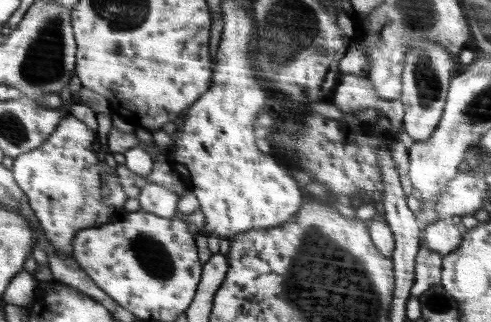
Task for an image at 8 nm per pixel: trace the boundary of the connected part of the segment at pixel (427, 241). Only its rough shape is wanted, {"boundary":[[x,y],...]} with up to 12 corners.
{"boundary":[[452,218],[429,223],[421,245],[445,256],[465,231]]}

